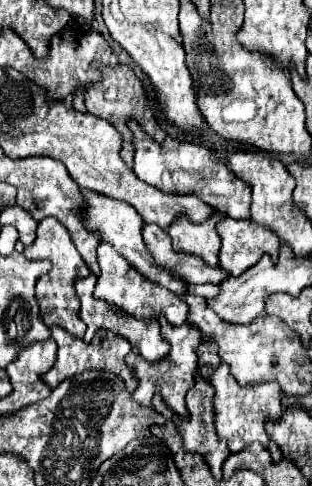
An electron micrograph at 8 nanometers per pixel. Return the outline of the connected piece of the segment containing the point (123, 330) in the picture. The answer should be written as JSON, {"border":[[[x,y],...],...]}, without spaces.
{"border":[[[89,274],[87,278],[79,278],[79,280],[75,282],[75,290],[77,290],[77,296],[79,296],[79,300],[81,300],[79,318],[87,324],[87,332],[85,332],[83,340],[85,340],[85,342],[91,342],[93,334],[95,334],[99,328],[105,328],[105,330],[113,330],[113,332],[117,332],[119,336],[127,338],[127,340],[131,342],[131,346],[137,346],[139,352],[141,352],[141,356],[143,356],[145,360],[149,360],[149,362],[157,362],[159,358],[167,356],[169,342],[161,336],[159,322],[157,322],[157,320],[137,320],[135,316],[131,316],[131,314],[127,314],[127,312],[115,308],[113,304],[107,304],[107,302],[103,302],[103,300],[97,300],[97,298],[93,296],[95,282],[97,282],[95,274]]]}

